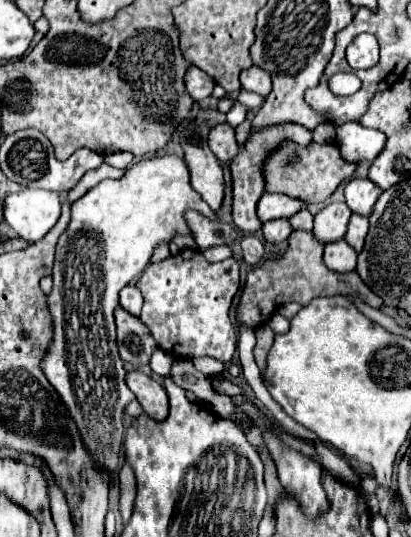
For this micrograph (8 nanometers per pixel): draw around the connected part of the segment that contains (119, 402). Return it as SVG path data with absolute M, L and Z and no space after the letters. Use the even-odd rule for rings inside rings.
M162 155L140 159L122 179L106 179L92 187L84 197L72 205L72 219L66 231L56 243L56 261L54 261L54 289L48 295L50 313L54 321L54 341L48 349L48 357L42 361L42 369L52 381L54 389L64 397L72 419L80 425L80 433L88 449L108 465L110 477L120 469L120 447L124 443L124 407L134 399L134 393L126 385L126 371L116 347L116 327L114 327L114 307L118 305L118 293L132 279L136 279L144 267L150 263L154 249L160 243L172 243L176 235L192 235L184 213L198 211L204 217L218 219L208 203L192 189L190 171L184 157Z

